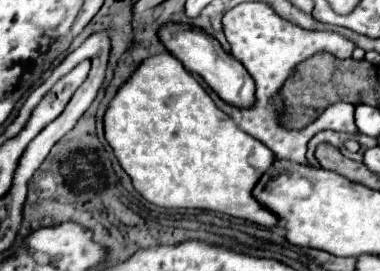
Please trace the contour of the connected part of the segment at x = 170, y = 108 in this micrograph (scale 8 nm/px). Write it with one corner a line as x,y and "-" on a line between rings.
156,55
138,67
108,105
104,115
104,135
122,169
130,175
136,191
146,201
160,207
220,211
266,227
284,225
270,209
260,205
252,193
260,177
276,163
276,155
220,111
206,89
188,71
184,71
184,65
176,57

